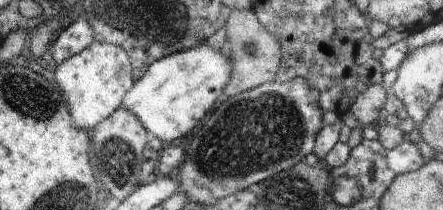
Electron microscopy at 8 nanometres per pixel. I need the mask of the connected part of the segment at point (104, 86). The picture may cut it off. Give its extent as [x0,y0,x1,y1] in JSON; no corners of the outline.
[56,40,135,131]

